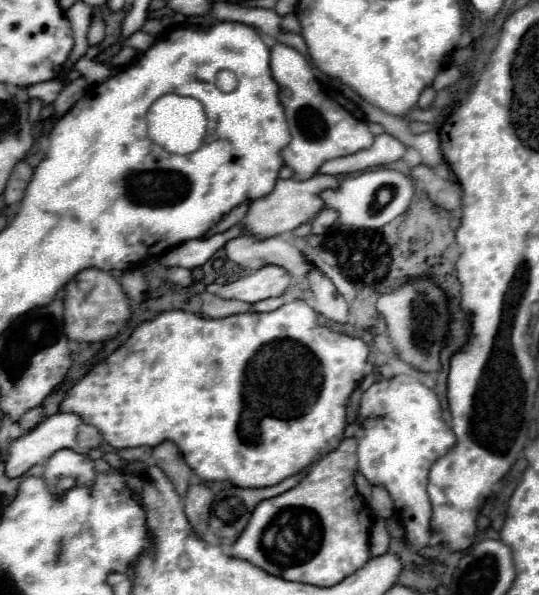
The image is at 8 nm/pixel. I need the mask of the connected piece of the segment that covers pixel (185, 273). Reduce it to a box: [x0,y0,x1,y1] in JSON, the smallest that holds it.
[168,266,192,286]

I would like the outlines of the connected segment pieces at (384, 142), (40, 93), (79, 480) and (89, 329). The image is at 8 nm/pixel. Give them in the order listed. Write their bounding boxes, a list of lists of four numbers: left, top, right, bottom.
[[318,134,406,176],[26,80,64,104],[42,450,96,498],[64,268,130,342]]

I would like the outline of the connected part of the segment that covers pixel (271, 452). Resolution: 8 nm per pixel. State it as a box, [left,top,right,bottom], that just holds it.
[60,300,370,488]

